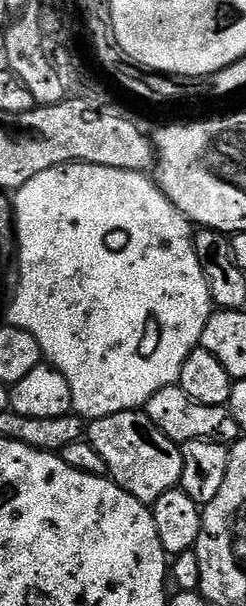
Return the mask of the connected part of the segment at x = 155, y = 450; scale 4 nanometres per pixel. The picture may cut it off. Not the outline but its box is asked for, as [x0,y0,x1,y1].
[86,409,182,504]

